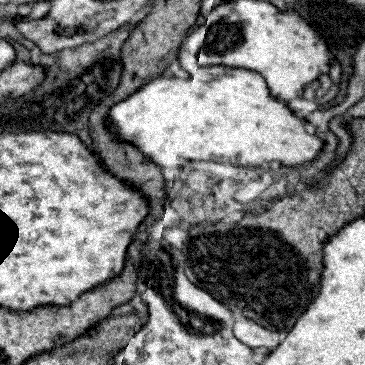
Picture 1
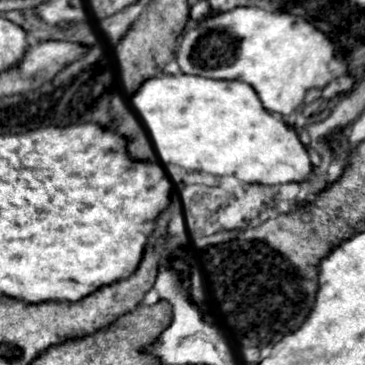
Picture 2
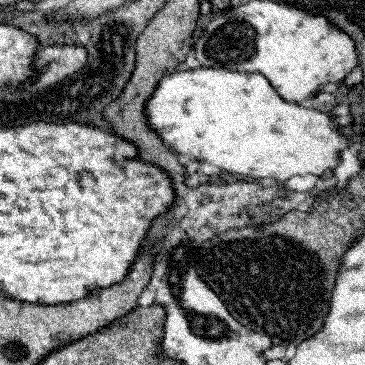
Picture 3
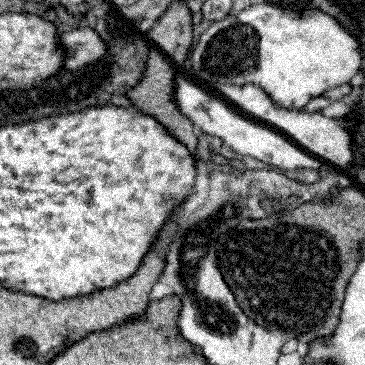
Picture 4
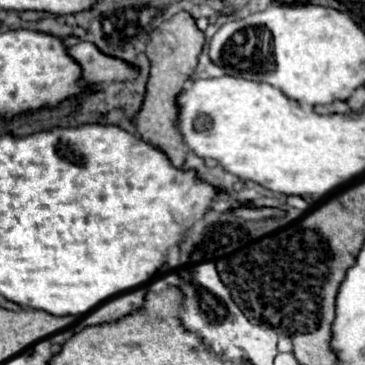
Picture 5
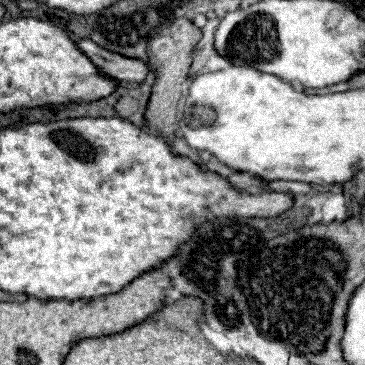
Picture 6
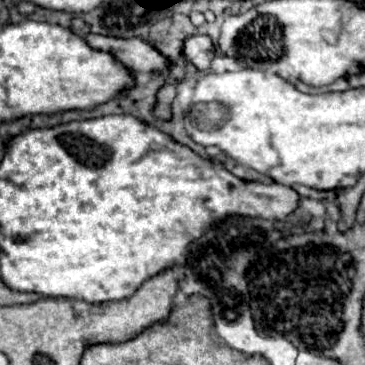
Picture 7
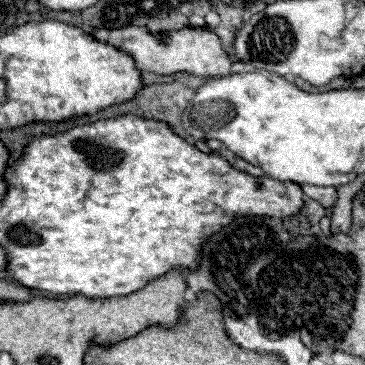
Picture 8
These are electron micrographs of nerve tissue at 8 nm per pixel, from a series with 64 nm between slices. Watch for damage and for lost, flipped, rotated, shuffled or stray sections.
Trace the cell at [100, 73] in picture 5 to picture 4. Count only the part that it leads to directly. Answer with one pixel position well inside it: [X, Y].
[84, 44]

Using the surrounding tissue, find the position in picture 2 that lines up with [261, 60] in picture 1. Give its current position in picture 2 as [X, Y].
[249, 74]

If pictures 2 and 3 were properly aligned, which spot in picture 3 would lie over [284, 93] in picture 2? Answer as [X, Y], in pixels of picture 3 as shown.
[294, 85]

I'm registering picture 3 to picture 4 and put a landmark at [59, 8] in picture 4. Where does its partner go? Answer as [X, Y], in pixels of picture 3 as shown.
[51, 19]

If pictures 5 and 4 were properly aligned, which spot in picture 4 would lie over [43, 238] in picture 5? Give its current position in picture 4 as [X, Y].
[44, 221]

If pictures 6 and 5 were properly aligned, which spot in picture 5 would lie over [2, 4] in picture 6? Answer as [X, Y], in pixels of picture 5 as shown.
[4, 15]

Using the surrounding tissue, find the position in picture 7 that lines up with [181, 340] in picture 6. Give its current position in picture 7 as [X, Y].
[180, 343]

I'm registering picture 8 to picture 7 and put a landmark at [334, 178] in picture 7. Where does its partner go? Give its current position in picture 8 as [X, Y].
[331, 178]

